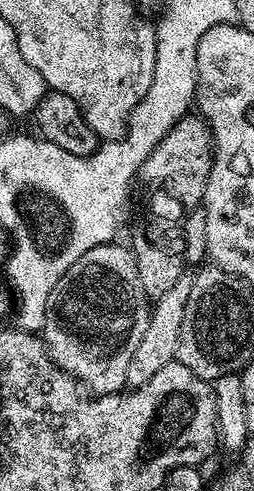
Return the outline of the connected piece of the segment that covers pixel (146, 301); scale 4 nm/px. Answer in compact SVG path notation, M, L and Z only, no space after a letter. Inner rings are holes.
M119 242L96 245L88 250L56 283L48 298L46 307L46 325L42 327L40 336L46 346L50 360L60 370L74 377L79 385L91 388L91 393L108 396L112 392L122 392L127 387L128 361L144 338L144 330L148 330L148 318L152 301L140 282L140 270L136 270L136 258L133 251Z

